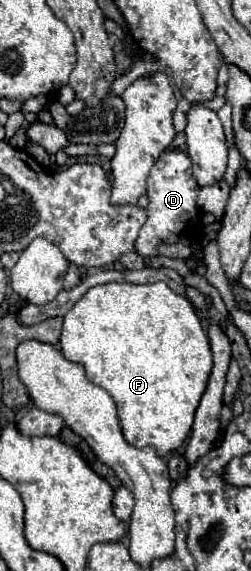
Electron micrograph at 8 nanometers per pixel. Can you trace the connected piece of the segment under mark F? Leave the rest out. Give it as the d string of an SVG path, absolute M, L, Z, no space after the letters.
M107 282L93 286L65 314L59 346L65 358L85 366L85 374L93 384L113 396L123 436L131 446L153 446L159 456L165 456L185 442L213 366L209 340L193 304L185 296L173 292L165 282Z

